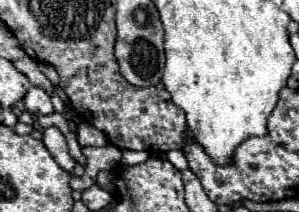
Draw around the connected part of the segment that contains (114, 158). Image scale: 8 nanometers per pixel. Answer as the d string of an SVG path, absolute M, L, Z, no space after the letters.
M114 145L106 147L82 147L82 153L86 157L86 167L82 177L72 177L70 187L76 191L84 191L96 183L96 175L100 171L114 171L120 165L122 151Z

